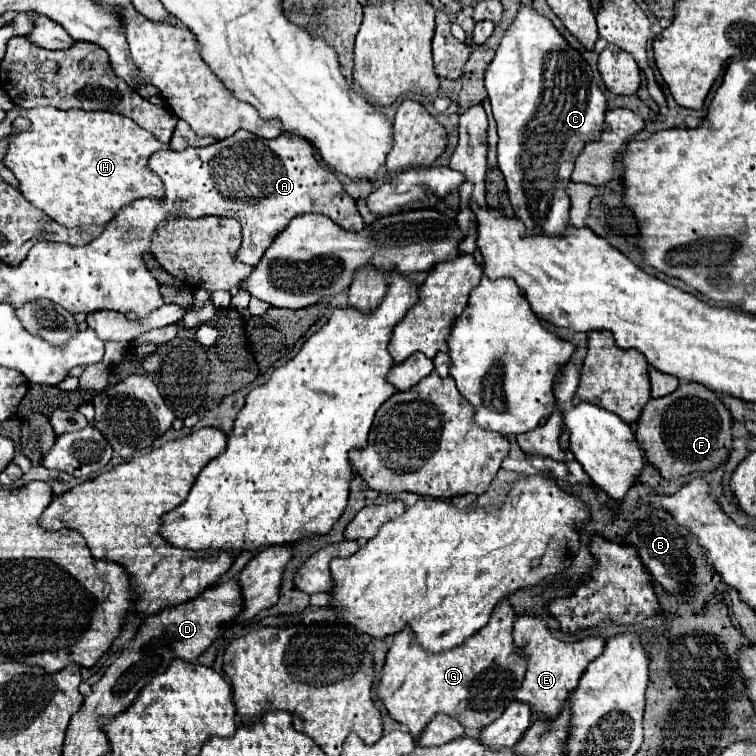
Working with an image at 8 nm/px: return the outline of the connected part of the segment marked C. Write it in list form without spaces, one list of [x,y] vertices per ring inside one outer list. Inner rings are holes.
[[[520,7],[514,23],[512,23],[512,29],[506,33],[506,37],[502,39],[500,43],[500,49],[494,57],[494,61],[490,63],[488,71],[486,71],[486,91],[488,91],[488,97],[490,97],[490,105],[492,105],[492,115],[496,119],[496,125],[498,125],[498,167],[500,171],[504,173],[506,177],[506,187],[508,187],[508,195],[510,195],[510,201],[512,201],[512,207],[514,207],[514,215],[526,225],[526,227],[538,227],[540,231],[548,233],[548,235],[560,235],[566,225],[568,225],[568,211],[570,211],[570,197],[566,195],[566,187],[570,183],[570,175],[574,171],[574,161],[576,157],[580,155],[582,147],[590,141],[596,141],[600,137],[600,127],[604,123],[604,113],[608,111],[606,107],[606,99],[604,99],[604,93],[600,91],[600,87],[594,83],[594,73],[592,69],[588,67],[588,63],[580,57],[578,51],[574,51],[566,39],[556,31],[556,27],[552,27],[552,23],[548,23],[548,19],[544,19],[540,13],[536,13],[534,9],[530,7]]]

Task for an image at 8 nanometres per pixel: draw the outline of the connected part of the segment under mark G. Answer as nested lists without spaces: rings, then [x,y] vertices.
[[[504,599],[484,629],[466,639],[464,645],[438,655],[420,649],[410,627],[396,633],[394,645],[386,655],[380,685],[376,687],[376,695],[388,715],[396,723],[406,725],[416,741],[424,725],[438,713],[446,713],[470,729],[482,729],[498,719],[520,689],[526,669],[526,661],[514,649],[512,623],[514,611]]]

